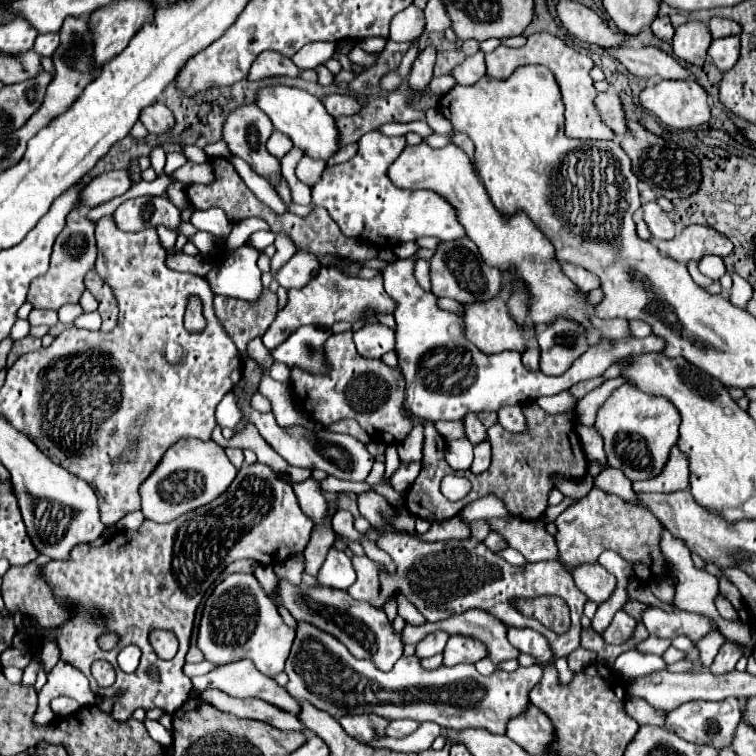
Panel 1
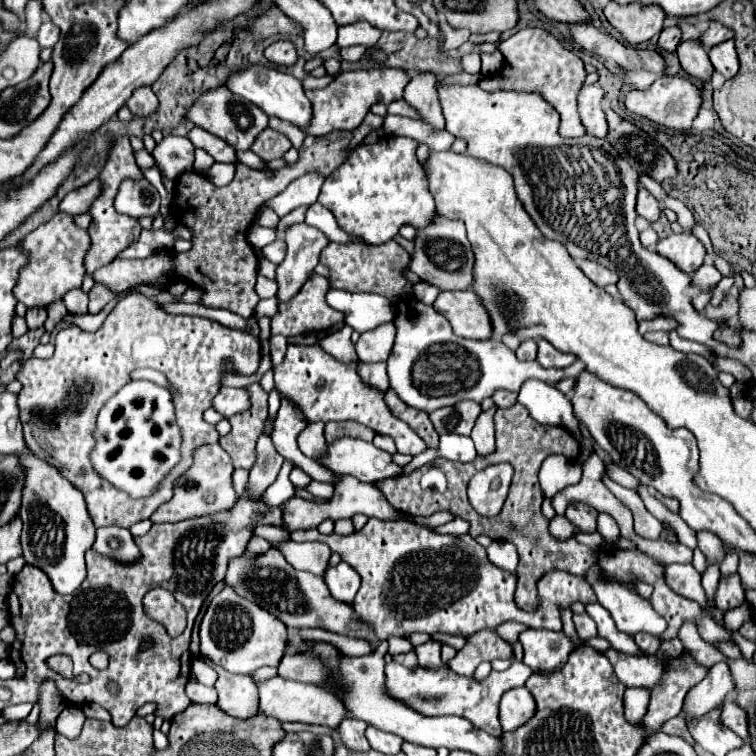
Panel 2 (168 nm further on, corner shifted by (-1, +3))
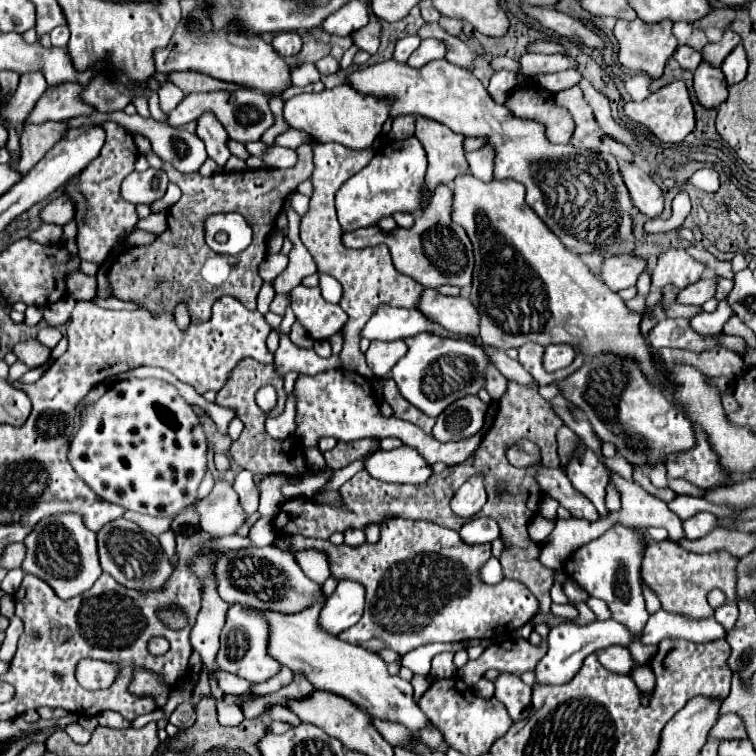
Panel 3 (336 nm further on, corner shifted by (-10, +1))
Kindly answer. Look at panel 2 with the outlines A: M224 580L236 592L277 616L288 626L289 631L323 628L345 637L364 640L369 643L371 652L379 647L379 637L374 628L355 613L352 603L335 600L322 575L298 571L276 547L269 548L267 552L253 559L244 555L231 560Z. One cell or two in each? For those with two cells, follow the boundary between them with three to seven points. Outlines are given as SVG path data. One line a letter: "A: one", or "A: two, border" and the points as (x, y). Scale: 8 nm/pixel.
A: one

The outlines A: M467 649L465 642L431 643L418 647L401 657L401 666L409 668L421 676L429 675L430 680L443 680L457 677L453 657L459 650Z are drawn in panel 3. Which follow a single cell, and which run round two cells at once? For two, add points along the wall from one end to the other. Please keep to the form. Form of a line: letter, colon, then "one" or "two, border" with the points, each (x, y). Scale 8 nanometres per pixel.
A: two, border (454, 653), (448, 650), (439, 652), (430, 661), (429, 674)

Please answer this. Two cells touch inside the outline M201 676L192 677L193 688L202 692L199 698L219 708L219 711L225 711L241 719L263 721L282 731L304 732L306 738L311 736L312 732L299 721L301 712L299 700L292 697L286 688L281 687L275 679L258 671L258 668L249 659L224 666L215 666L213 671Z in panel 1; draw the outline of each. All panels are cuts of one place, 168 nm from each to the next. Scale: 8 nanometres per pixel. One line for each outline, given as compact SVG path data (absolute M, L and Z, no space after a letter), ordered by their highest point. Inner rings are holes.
M243 659L224 666L215 666L213 671L202 677L192 677L192 686L200 692L204 692L208 688L216 688L224 691L235 698L256 698L262 702L271 703L278 707L278 710L284 711L290 715L299 718L301 712L301 703L295 697L292 697L285 687L281 687L275 679L263 675L254 663L249 659Z
M216 688L205 689L199 698L219 708L219 711L225 711L225 713L241 717L241 719L263 721L263 723L268 723L268 725L282 731L304 732L306 738L312 734L299 721L299 718L295 718L295 715L278 710L278 707L275 707L275 705L262 702L260 699L235 698Z

